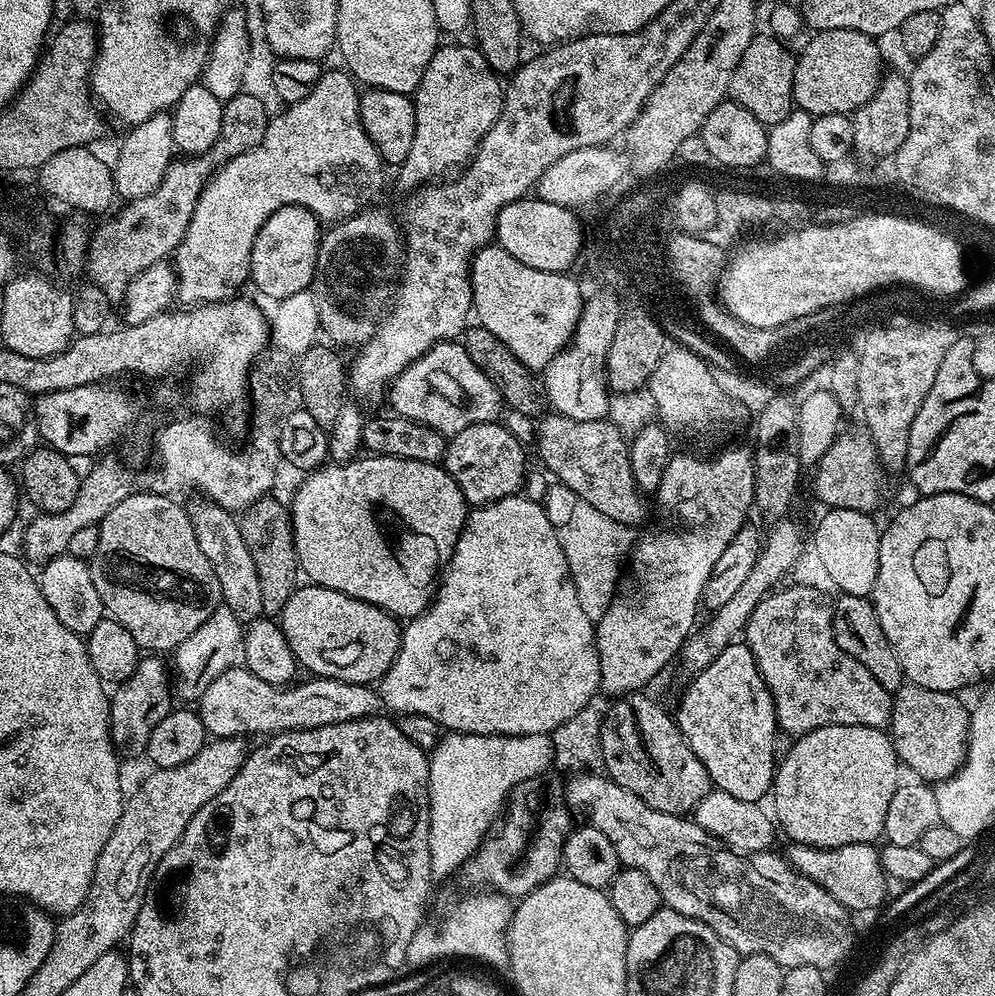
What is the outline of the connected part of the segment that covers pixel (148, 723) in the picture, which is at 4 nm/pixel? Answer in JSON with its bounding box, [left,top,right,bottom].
[108,654,174,757]

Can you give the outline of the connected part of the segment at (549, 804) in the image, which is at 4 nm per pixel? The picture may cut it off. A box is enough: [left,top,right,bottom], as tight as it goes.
[458,775,574,898]

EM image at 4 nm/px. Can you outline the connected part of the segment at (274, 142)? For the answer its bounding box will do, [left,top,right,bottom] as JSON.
[174,71,386,306]

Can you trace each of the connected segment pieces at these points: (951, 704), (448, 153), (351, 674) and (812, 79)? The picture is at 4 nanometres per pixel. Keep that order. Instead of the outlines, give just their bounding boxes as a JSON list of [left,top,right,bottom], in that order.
[[890,682,970,782],[398,44,504,190],[278,582,401,686],[792,30,885,118]]

